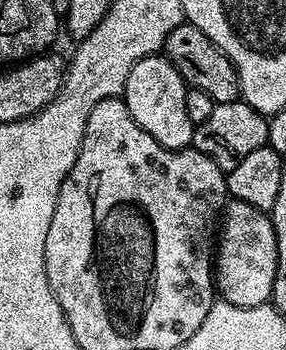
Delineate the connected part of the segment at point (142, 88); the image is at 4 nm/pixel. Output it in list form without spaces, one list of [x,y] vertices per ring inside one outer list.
[[[152,52],[133,64],[133,72],[129,72],[129,80],[125,80],[121,97],[129,108],[129,116],[133,116],[133,120],[137,120],[137,124],[157,140],[157,144],[170,150],[185,150],[191,146],[196,127],[196,123],[189,120],[189,112],[185,112],[188,89],[181,72],[173,68],[171,61],[162,53]]]

